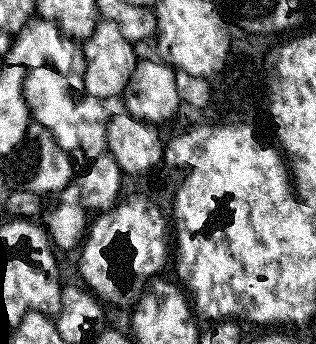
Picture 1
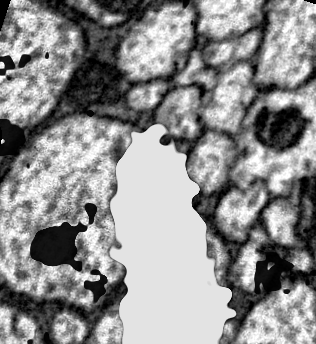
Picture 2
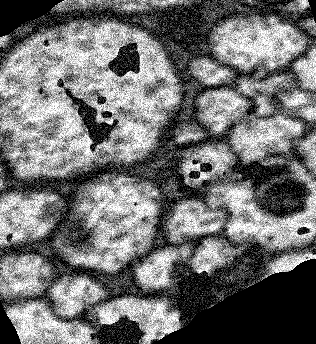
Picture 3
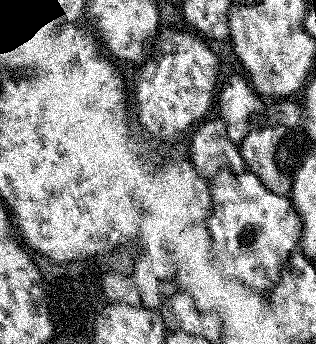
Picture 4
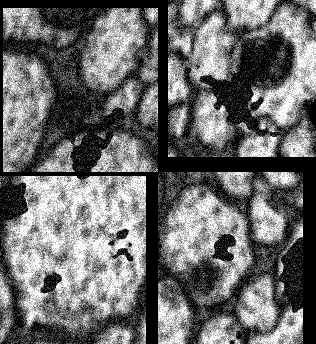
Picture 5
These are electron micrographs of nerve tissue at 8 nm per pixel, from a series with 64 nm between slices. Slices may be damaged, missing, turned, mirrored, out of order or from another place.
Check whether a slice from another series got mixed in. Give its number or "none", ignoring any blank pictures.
none

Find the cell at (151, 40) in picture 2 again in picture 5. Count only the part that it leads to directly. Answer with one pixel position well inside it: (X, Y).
(117, 45)

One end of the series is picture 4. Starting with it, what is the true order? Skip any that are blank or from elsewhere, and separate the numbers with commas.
4, 1, 2, 3, 5

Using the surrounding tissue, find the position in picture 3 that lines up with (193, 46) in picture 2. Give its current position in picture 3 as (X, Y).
(278, 73)

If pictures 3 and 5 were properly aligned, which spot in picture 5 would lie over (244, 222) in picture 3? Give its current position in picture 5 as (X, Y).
(281, 106)

